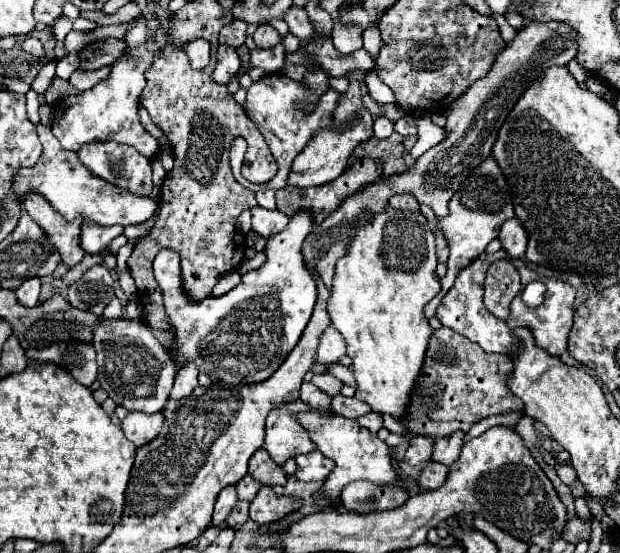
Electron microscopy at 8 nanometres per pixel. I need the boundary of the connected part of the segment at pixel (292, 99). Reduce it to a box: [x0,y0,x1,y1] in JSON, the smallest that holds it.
[230,74,340,192]

